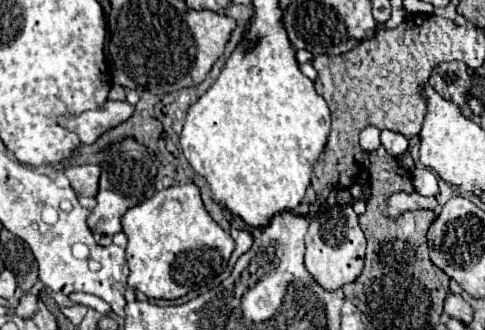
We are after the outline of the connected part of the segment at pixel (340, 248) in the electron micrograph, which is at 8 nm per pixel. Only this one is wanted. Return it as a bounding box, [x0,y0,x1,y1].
[304,203,366,291]

